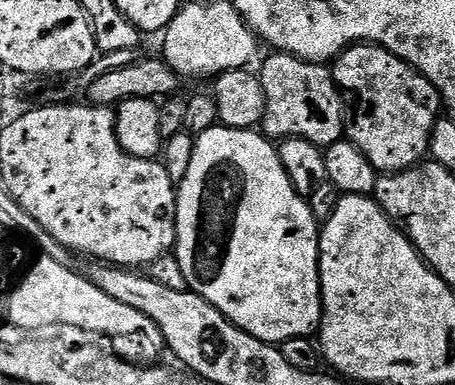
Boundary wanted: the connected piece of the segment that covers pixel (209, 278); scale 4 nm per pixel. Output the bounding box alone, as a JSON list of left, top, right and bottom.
[176,124,321,346]

